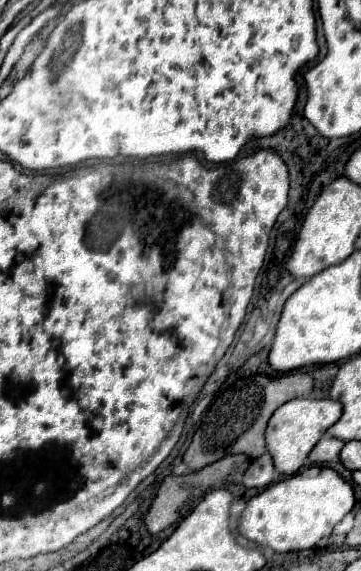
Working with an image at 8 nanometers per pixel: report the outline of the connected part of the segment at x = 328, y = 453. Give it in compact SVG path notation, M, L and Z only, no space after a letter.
M325 436L325 438L321 438L321 440L317 442L317 446L311 450L309 460L311 460L313 464L325 464L325 462L331 462L331 460L335 460L335 458L339 456L343 444L345 444L345 442L339 440L339 438Z

